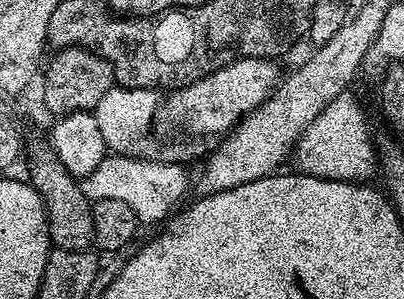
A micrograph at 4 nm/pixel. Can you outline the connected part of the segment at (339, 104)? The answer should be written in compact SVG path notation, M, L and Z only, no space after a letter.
M342 96L331 100L331 104L327 104L323 108L323 112L319 112L319 116L315 116L315 120L305 130L301 138L298 139L295 147L295 158L297 154L296 169L303 174L310 174L316 178L326 178L327 180L343 180L344 182L360 182L372 179L375 174L375 142L369 138L369 126L365 123L365 114L361 111L361 106L355 99L350 96Z

